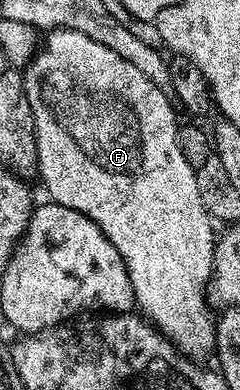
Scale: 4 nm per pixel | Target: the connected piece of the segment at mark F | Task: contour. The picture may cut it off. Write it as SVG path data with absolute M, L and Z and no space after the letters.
M51 30L45 35L40 49L30 59L22 75L24 92L28 96L28 104L32 108L34 127L36 128L36 152L38 153L37 175L41 178L48 193L49 201L59 202L68 208L76 208L76 212L84 212L88 220L92 220L112 240L112 246L120 252L124 264L128 268L128 280L132 280L132 292L137 309L153 325L157 326L187 358L195 360L206 360L215 353L214 349L214 327L216 325L216 314L208 301L208 287L214 276L214 243L216 241L215 223L206 210L200 198L197 187L197 176L195 170L184 160L184 152L180 152L178 143L178 128L180 119L174 115L175 103L171 95L161 90L144 72L139 72L135 66L128 64L124 56L116 56L112 48L104 48L104 44L96 44L84 32L72 32L71 30Z

